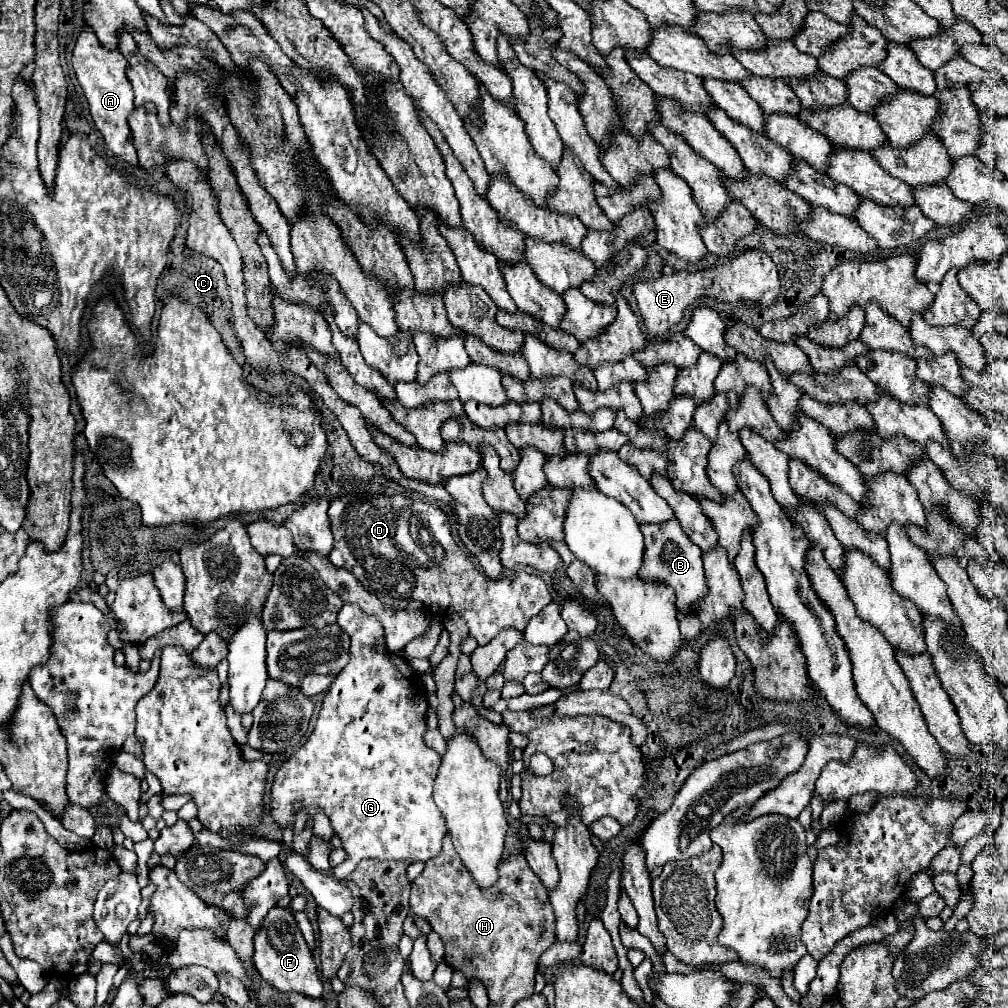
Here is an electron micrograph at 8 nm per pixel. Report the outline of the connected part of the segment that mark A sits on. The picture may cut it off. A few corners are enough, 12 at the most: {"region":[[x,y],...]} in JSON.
{"region":[[84,27],[72,65],[108,149],[138,165],[128,63]]}

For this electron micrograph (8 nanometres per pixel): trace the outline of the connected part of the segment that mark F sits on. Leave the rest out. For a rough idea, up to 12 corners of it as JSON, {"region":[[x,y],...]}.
{"region":[[274,907],[254,937],[258,975],[320,997],[322,981],[290,909]]}

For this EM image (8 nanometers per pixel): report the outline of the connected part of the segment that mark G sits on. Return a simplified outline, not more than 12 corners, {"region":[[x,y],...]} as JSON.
{"region":[[338,611],[350,663],[276,771],[286,829],[322,807],[348,859],[440,855],[428,693]]}

